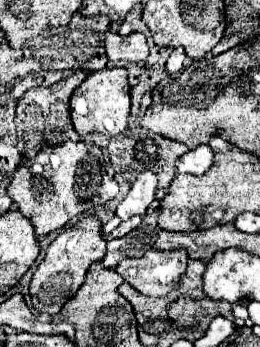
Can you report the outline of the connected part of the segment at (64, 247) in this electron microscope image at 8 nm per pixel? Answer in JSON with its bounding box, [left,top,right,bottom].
[29,216,107,314]

